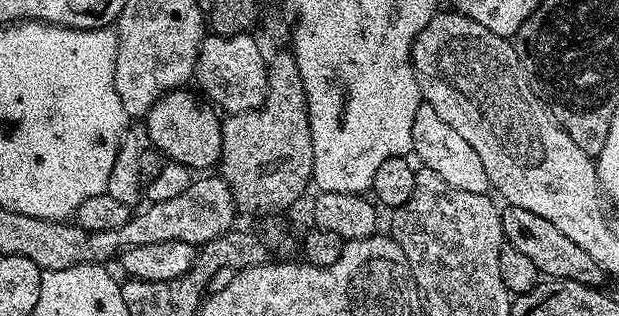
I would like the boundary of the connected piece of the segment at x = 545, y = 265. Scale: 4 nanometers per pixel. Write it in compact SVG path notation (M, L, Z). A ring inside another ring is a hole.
M506 205L501 210L501 223L506 243L523 252L523 256L528 256L535 264L535 268L539 268L546 279L566 278L588 286L602 285L601 266L595 264L595 260L591 260L591 255L583 252L583 248L579 248L575 240L563 236L563 232L559 232L559 228L551 224L551 220L543 220L543 216L535 216L535 212L527 212L527 208Z

